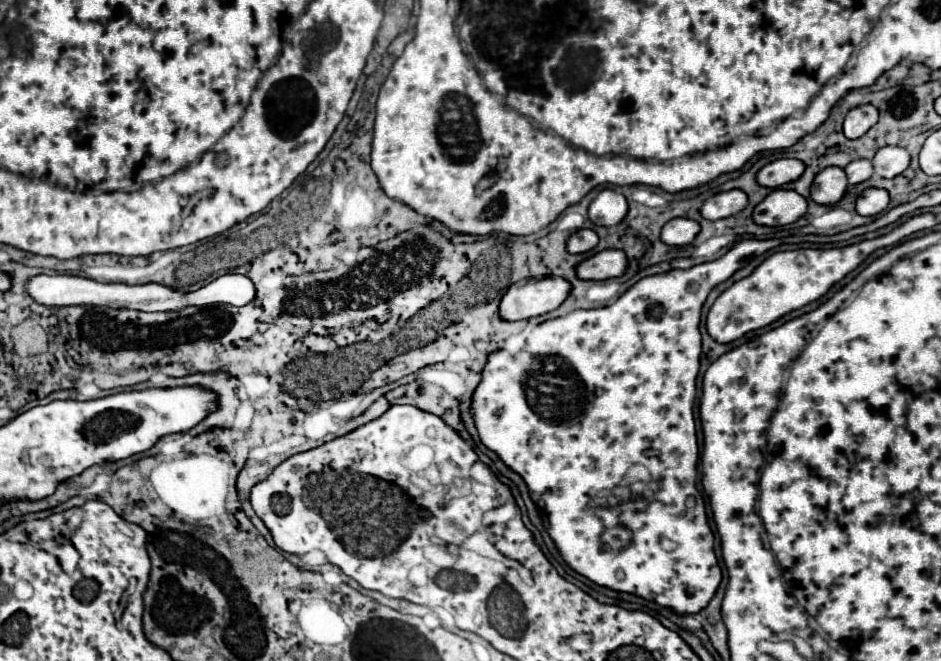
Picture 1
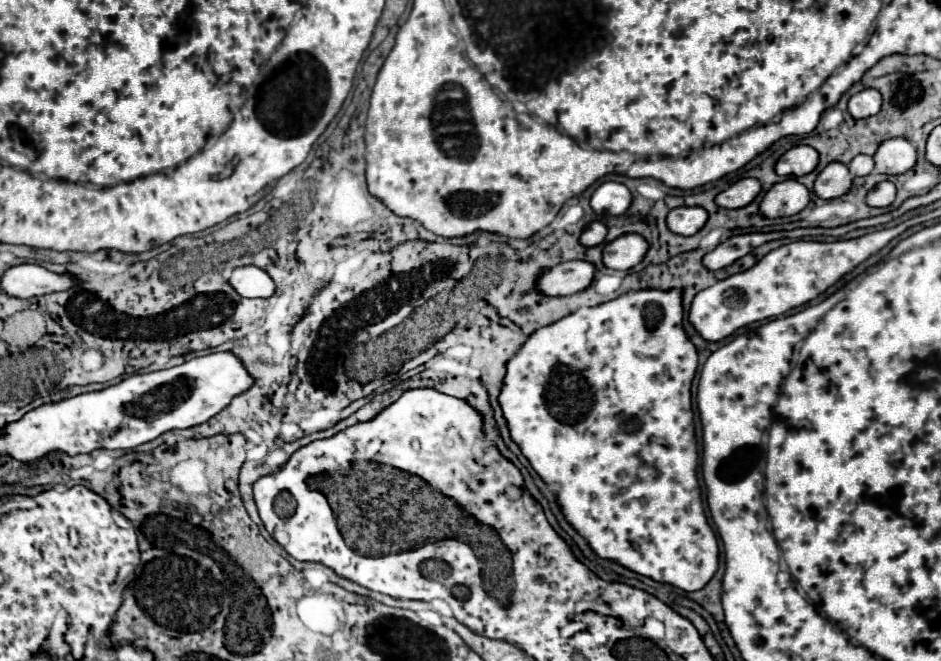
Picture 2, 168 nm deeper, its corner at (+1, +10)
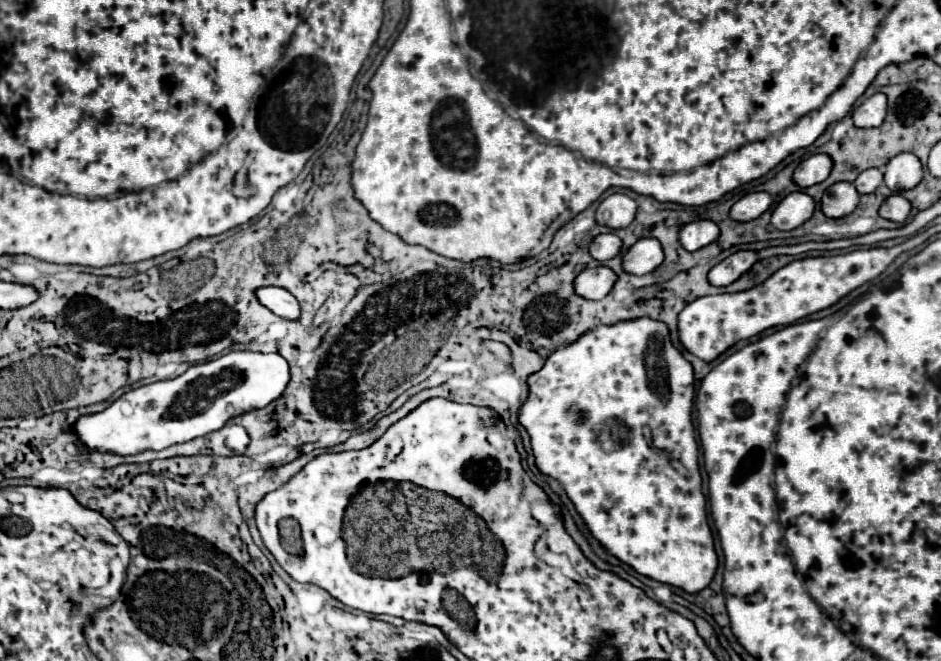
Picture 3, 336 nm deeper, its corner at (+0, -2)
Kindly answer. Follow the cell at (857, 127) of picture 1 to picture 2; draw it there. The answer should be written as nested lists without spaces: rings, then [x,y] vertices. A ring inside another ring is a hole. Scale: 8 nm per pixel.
[[[864,89],[856,95],[850,97],[848,101],[848,113],[854,119],[864,119],[864,117],[872,117],[880,111],[882,105],[882,95],[878,89]]]

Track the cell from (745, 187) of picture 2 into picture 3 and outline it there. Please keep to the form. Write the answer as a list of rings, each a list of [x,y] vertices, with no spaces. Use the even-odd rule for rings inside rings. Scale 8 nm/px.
[[[747,193],[741,197],[729,211],[729,217],[735,221],[753,221],[757,219],[763,211],[769,209],[773,203],[769,193]]]

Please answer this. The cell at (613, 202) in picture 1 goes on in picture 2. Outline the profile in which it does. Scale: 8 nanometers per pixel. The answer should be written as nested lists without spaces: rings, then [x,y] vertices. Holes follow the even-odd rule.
[[[606,181],[594,191],[590,205],[598,215],[622,215],[630,207],[630,201],[632,193],[626,185],[616,181]]]

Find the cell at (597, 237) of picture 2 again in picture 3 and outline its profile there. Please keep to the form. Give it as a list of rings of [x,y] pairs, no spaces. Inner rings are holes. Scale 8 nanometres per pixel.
[[[613,233],[597,235],[589,245],[589,253],[597,261],[607,261],[607,259],[615,257],[619,251],[621,251],[621,239]]]

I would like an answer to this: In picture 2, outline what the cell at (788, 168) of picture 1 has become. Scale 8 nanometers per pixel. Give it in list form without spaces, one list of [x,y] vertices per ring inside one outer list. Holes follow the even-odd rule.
[[[798,145],[798,147],[792,147],[790,151],[786,151],[780,157],[780,161],[776,163],[776,173],[778,175],[800,177],[800,175],[806,175],[806,173],[814,171],[818,161],[820,161],[820,155],[814,147]]]

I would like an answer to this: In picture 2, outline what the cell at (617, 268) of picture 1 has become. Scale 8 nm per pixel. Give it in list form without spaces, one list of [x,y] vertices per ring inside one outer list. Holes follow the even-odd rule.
[[[638,233],[622,235],[604,247],[604,265],[610,269],[628,271],[644,259],[648,247],[648,241]]]

